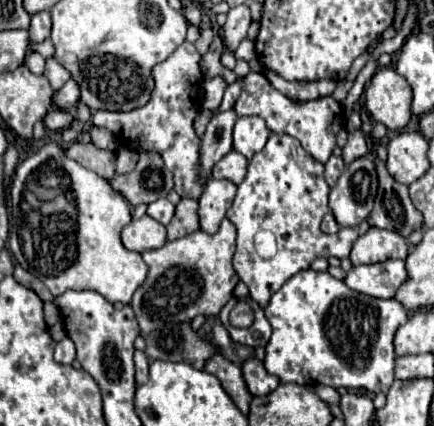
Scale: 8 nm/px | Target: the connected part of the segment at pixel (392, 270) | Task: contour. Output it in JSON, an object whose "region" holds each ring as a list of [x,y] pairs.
{"region":[[[385,260],[369,266],[355,266],[345,276],[345,284],[361,294],[373,298],[393,298],[395,290],[405,282],[405,262],[403,260]]]}

